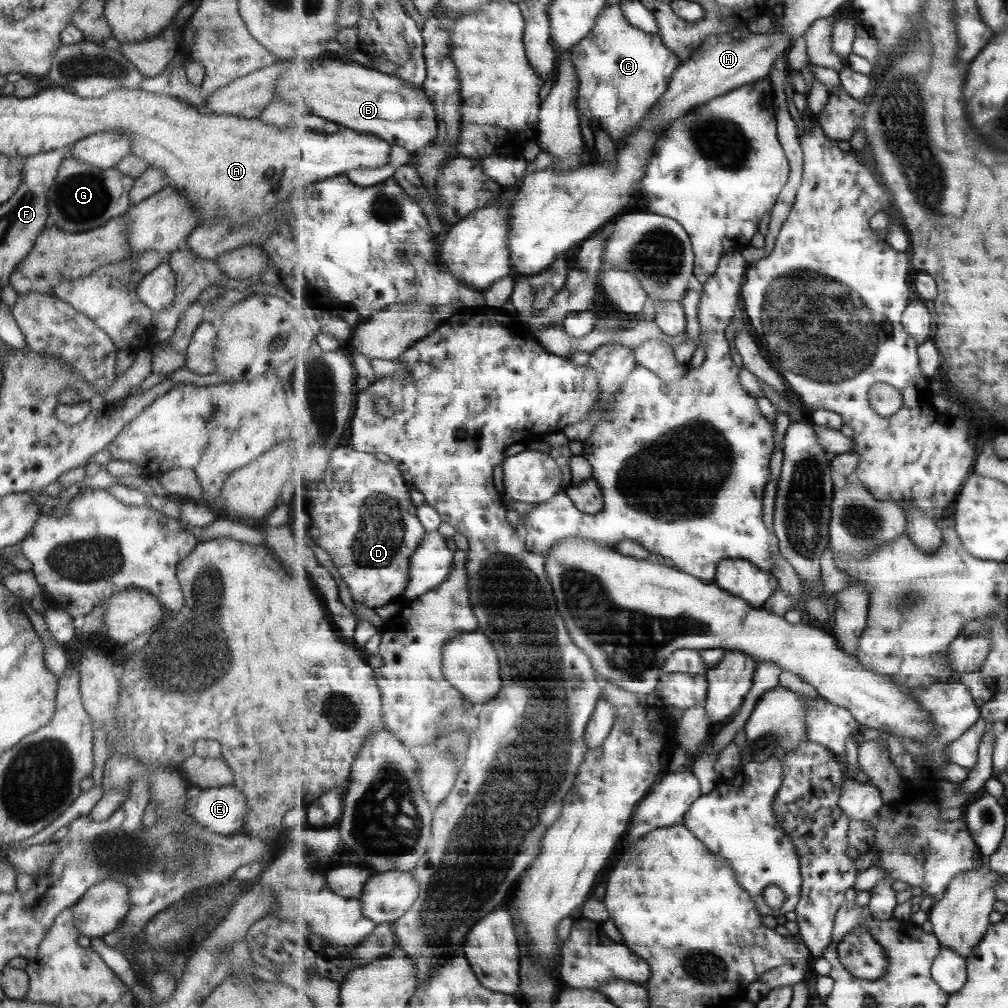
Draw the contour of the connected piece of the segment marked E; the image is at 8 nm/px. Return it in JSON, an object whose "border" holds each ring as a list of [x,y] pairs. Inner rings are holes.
{"border":[[[234,784],[201,790],[185,804],[195,822],[217,834],[233,835],[243,829],[246,798]]]}

